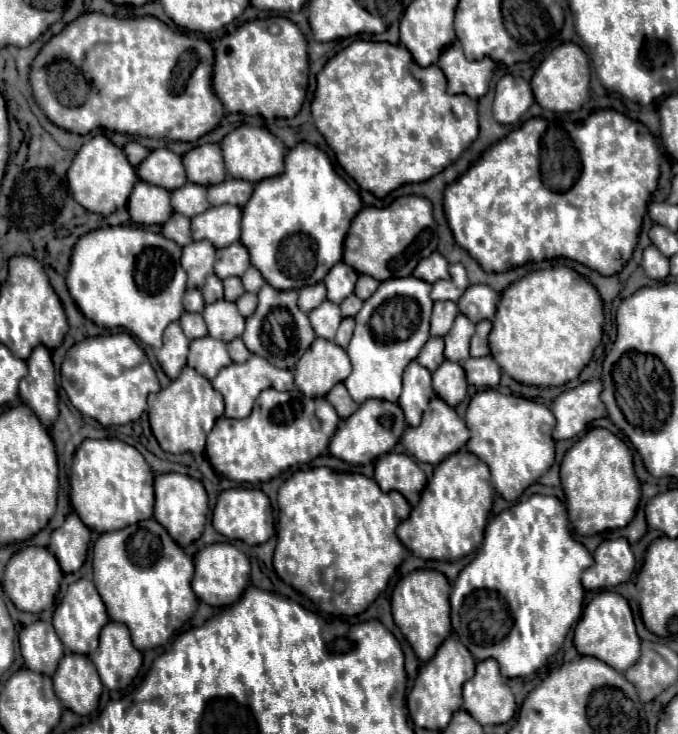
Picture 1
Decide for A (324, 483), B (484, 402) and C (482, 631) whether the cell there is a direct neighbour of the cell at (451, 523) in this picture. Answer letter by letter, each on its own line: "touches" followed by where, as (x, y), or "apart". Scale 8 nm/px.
A: touches (396, 528)
B: touches (485, 464)
C: touches (483, 533)

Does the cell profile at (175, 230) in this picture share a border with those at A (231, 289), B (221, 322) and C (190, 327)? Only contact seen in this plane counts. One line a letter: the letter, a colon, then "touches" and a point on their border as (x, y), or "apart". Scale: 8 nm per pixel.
A: apart
B: apart
C: apart

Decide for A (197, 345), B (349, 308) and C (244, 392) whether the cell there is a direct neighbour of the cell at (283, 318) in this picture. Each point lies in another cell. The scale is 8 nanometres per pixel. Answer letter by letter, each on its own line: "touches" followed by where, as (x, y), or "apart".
A: apart
B: apart
C: touches (271, 362)

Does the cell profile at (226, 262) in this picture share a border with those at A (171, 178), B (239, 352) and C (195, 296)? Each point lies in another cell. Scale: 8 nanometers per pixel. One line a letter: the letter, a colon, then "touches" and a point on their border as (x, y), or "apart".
A: apart
B: apart
C: apart

